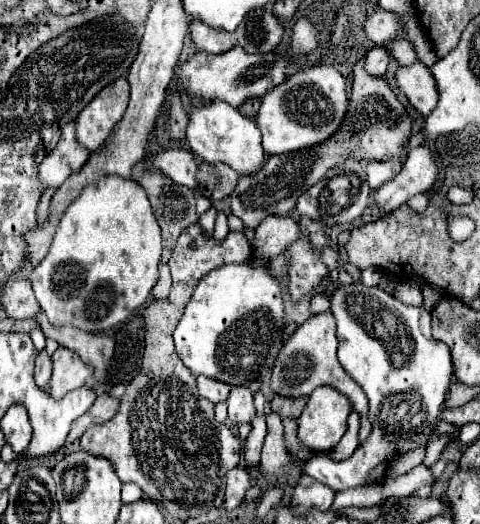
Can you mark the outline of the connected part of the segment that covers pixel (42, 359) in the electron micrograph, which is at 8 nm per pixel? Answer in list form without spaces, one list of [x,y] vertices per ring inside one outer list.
[[[42,350],[36,356],[36,370],[34,370],[34,380],[38,388],[48,388],[48,380],[50,380],[50,372],[52,372],[52,362],[50,356],[46,354],[46,350]]]

